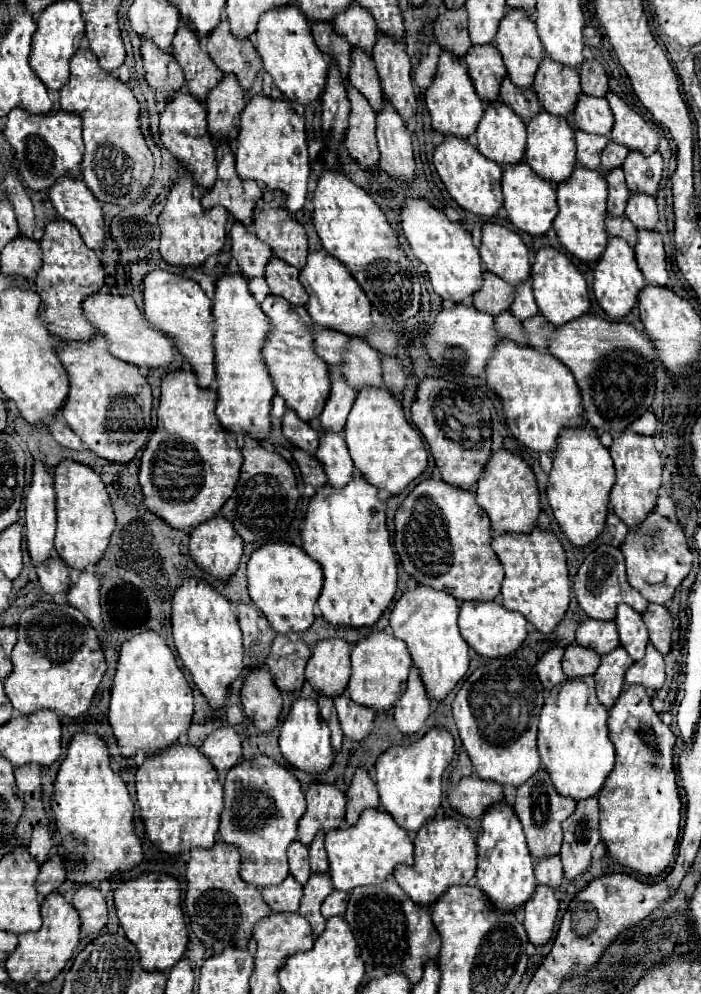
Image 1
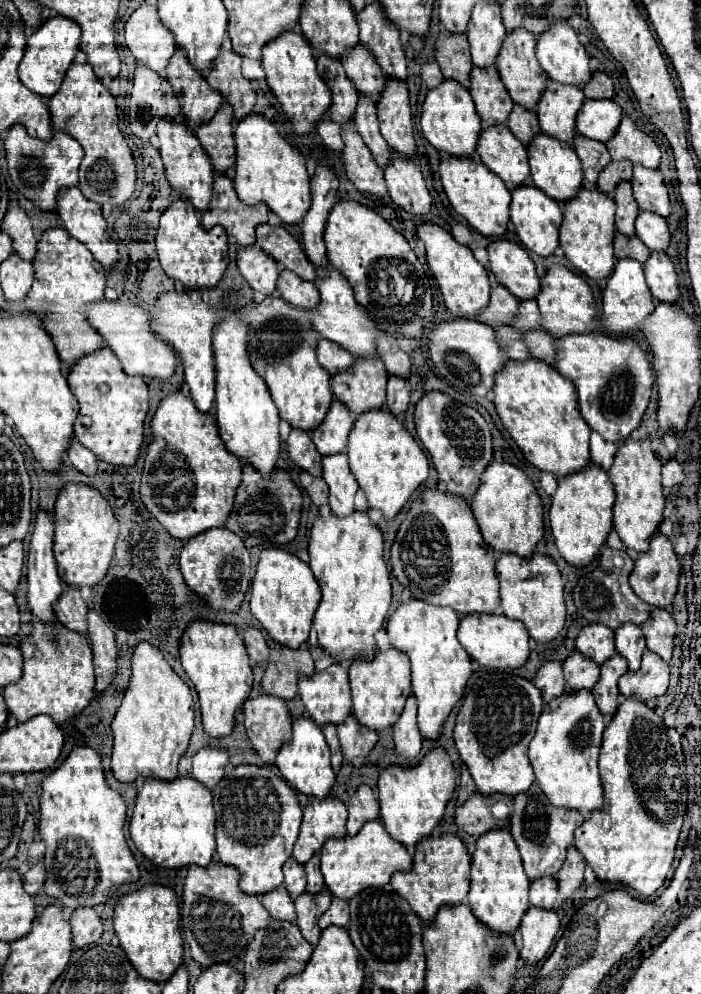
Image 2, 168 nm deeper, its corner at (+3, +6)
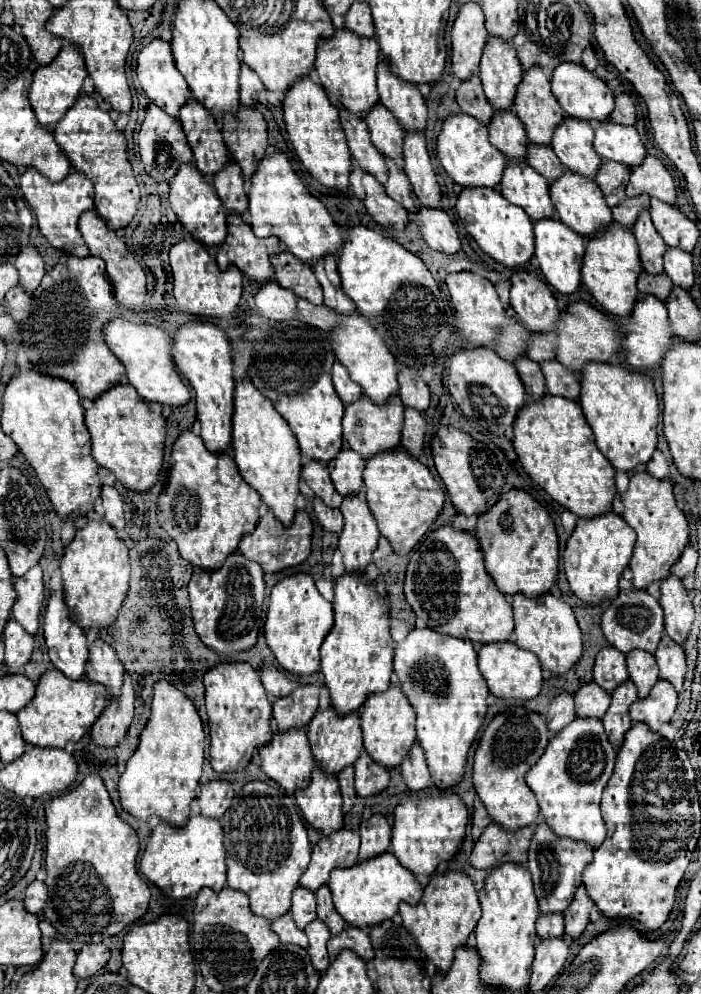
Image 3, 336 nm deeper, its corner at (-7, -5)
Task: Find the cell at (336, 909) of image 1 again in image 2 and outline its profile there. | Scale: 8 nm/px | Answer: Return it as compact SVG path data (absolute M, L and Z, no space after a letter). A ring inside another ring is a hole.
M341 899L331 901L331 907L319 919L321 929L327 929L329 925L337 925L337 927L343 927L343 929L349 927L349 903L347 901L341 901Z

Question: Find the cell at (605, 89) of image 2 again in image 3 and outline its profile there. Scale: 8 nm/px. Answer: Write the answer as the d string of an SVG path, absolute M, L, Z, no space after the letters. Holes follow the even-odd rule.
M629 94L615 96L615 110L611 112L611 120L617 124L635 124L635 106Z

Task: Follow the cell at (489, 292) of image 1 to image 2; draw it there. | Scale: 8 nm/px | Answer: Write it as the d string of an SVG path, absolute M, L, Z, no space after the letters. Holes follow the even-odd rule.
M503 285L491 289L491 303L477 315L477 321L491 325L493 329L497 329L497 325L511 325L511 319L517 315L519 303L515 301L515 297L505 291Z

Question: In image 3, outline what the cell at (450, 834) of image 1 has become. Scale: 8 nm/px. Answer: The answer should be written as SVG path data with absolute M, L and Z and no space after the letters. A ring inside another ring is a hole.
M447 870L445 874L431 876L423 890L423 902L415 906L401 902L399 914L403 918L403 926L415 936L415 942L423 948L427 960L445 972L453 962L455 948L467 944L469 934L475 930L481 916L481 906L471 878L461 870Z

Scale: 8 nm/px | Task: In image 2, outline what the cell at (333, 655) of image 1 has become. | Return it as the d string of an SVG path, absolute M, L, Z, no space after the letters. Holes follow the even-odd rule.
M333 663L309 679L301 677L299 697L303 701L305 715L309 715L315 725L341 725L351 715L347 669L341 663Z

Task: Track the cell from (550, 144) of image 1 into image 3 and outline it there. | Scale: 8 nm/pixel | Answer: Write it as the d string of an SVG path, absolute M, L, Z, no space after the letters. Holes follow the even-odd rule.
M565 170L555 182L551 182L549 196L553 200L553 206L557 210L559 220L567 222L569 228L573 228L575 232L579 232L583 236L591 236L593 232L597 232L599 228L603 228L605 224L609 224L613 220L611 218L611 208L607 206L607 202L603 198L603 192L595 184L595 180L579 176L571 170Z

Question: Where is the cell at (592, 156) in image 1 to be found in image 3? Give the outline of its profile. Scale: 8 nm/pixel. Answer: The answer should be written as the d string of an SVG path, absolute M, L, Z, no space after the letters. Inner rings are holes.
M607 160L599 166L599 172L595 176L597 186L601 188L605 200L609 206L619 204L619 200L625 198L625 186L627 186L627 166L617 164L613 160Z

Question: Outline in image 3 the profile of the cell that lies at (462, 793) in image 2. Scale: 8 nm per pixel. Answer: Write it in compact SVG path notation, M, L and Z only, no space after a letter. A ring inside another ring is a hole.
M475 798L475 804L473 804L473 816L471 816L471 834L473 834L475 840L479 838L481 830L483 830L489 822L491 822L491 816L487 814L483 802L481 802L479 798Z

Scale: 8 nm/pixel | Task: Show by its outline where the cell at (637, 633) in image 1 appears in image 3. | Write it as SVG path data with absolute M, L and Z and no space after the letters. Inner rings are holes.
M633 650L631 654L627 654L627 668L629 668L629 678L635 682L639 690L639 698L645 698L653 688L653 684L659 680L655 656L651 652Z

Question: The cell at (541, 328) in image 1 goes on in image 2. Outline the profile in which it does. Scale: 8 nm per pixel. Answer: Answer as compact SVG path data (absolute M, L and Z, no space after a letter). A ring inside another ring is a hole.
M529 331L523 337L533 359L555 367L555 339L547 331Z

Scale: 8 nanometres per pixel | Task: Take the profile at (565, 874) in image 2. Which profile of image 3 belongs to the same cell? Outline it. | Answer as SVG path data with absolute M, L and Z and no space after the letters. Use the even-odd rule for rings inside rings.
M581 884L565 912L565 934L569 934L571 938L577 938L585 930L585 926L589 922L589 910L593 906L595 904L591 902L589 894L585 892L585 886Z

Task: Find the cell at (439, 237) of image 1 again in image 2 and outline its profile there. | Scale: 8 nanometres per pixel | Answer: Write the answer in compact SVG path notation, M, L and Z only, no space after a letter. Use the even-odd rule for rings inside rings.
M431 223L419 225L417 235L425 243L427 263L431 267L435 279L439 281L439 287L441 287L441 293L443 293L449 313L455 317L475 319L479 315L479 311L485 309L485 305L489 305L491 285L489 285L489 277L487 277L485 267L473 257L469 247L459 245L447 231L443 231L437 225L431 225Z

